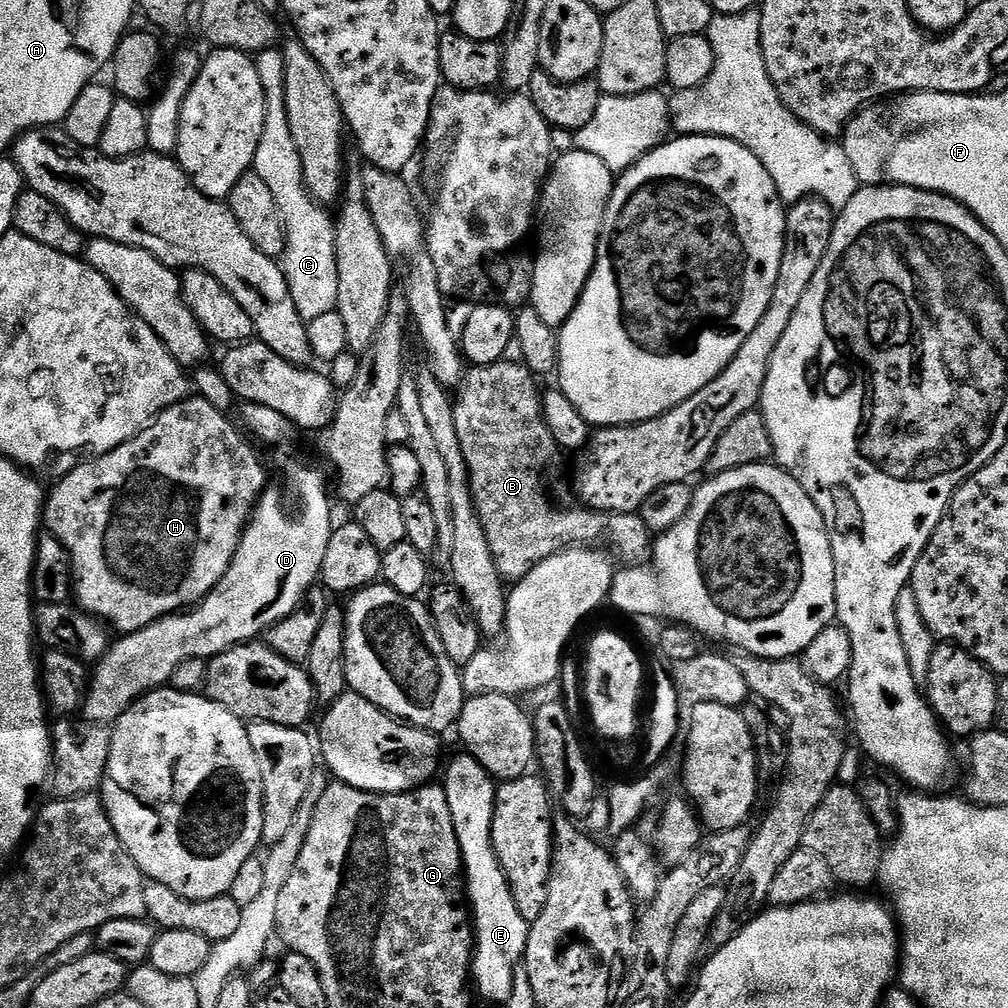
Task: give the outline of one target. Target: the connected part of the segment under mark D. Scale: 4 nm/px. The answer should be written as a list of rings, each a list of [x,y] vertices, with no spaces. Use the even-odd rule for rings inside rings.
[[[284,460],[280,464],[280,476],[284,479],[284,488],[279,488],[278,485],[269,483],[264,491],[260,494],[260,499],[256,501],[255,508],[252,509],[252,514],[248,518],[248,524],[244,528],[243,534],[240,535],[240,541],[236,546],[236,553],[234,554],[230,566],[226,570],[226,574],[222,574],[222,578],[215,586],[208,591],[204,599],[199,604],[187,609],[181,610],[170,616],[163,616],[160,620],[155,620],[150,626],[146,626],[137,632],[130,632],[119,637],[120,641],[113,643],[105,652],[101,660],[95,661],[94,671],[91,673],[88,690],[84,693],[84,703],[82,705],[83,719],[94,722],[95,724],[102,724],[111,726],[120,719],[120,715],[124,713],[134,701],[140,699],[141,696],[146,695],[147,692],[155,692],[158,688],[163,688],[171,681],[174,670],[178,670],[178,666],[182,662],[186,662],[190,658],[198,658],[199,660],[209,661],[213,656],[217,656],[220,652],[225,652],[228,648],[233,648],[235,644],[246,644],[257,639],[259,634],[267,633],[268,629],[286,618],[293,610],[300,607],[301,600],[304,599],[306,593],[320,580],[320,567],[322,566],[322,558],[326,558],[326,542],[330,542],[330,534],[334,527],[332,521],[332,504],[328,501],[328,488],[330,492],[330,484],[324,481],[324,476],[316,468],[311,468],[308,464],[303,464],[300,460]],[[296,496],[296,516],[291,516],[287,512],[288,500],[294,499]]]

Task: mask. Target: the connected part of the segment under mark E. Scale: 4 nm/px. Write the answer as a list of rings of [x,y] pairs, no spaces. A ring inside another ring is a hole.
[[[461,754],[449,762],[442,787],[450,806],[450,818],[454,822],[460,856],[464,859],[466,900],[474,925],[470,980],[474,992],[476,984],[476,992],[482,999],[505,1002],[511,996],[514,974],[524,959],[530,924],[522,918],[522,914],[518,914],[514,894],[492,849],[492,815],[498,784],[473,756]]]

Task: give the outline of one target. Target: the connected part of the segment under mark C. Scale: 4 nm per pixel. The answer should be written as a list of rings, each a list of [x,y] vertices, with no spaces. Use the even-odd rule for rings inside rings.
[[[267,48],[265,52],[255,53],[254,59],[266,98],[266,122],[262,126],[262,142],[258,142],[258,154],[252,168],[256,176],[270,186],[270,194],[274,194],[286,238],[282,257],[284,277],[290,286],[290,298],[294,298],[294,306],[298,306],[298,314],[307,322],[336,307],[336,225],[333,217],[324,213],[327,211],[313,200],[304,185],[302,160],[298,158],[298,146],[294,146],[286,118],[283,51]]]

